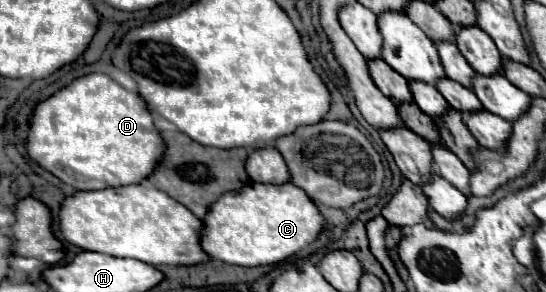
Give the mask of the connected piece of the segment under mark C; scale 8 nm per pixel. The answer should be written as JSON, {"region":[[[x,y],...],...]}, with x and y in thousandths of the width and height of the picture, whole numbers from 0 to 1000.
{"region":[[[458,627],[440,654],[410,668],[410,682],[388,709],[388,736],[374,743],[374,771],[374,860],[385,860],[381,873],[388,873],[388,887],[421,908],[469,914],[505,908],[549,866],[597,784],[597,750],[586,729],[582,695],[535,627]]]}

